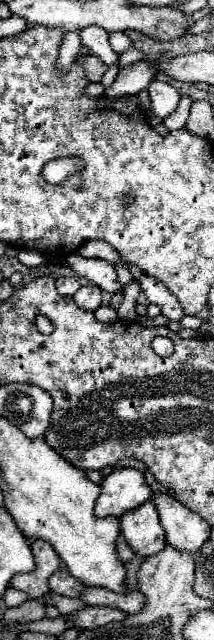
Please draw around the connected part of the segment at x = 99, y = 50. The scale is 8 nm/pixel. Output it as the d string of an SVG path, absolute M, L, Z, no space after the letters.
M85 27L85 29L81 29L81 43L85 47L89 47L93 51L93 55L97 55L107 65L113 65L119 59L119 55L111 49L111 45L107 41L107 31L101 29L101 27Z

